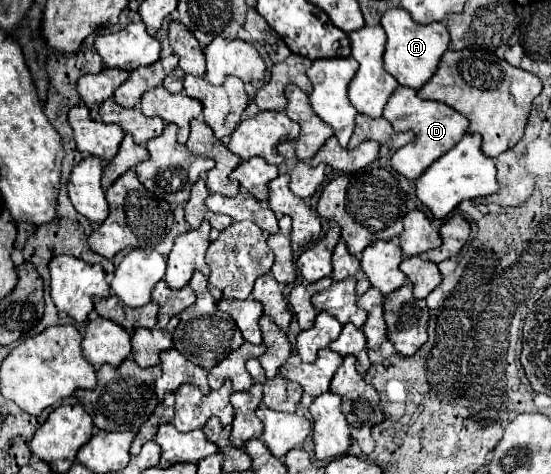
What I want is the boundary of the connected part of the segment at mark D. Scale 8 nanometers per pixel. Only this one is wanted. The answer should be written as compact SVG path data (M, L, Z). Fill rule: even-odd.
M402 86L396 90L396 94L390 96L390 102L386 104L384 110L384 118L390 120L394 130L412 130L416 134L416 138L410 144L402 146L390 160L392 168L410 180L416 180L418 174L422 174L432 166L432 162L436 162L450 148L454 148L468 130L468 120L462 114L458 114L454 108L442 102L422 100L416 96L412 88L402 88Z

